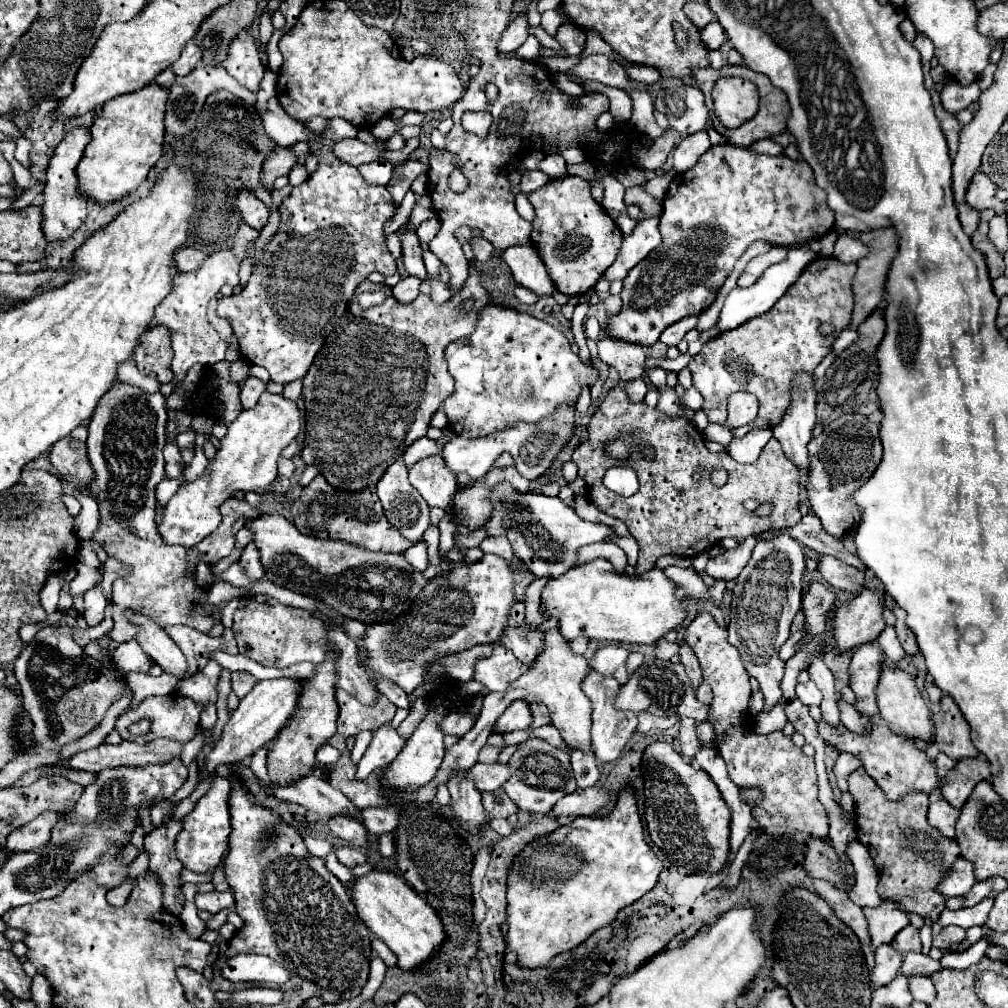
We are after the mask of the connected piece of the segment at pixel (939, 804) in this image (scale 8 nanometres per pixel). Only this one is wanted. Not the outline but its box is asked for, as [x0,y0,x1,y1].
[928,798,960,838]

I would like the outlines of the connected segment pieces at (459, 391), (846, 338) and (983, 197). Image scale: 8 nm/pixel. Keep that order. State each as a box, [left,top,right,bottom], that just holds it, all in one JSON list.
[[444,304,598,438],[832,328,858,354],[966,172,1004,214]]

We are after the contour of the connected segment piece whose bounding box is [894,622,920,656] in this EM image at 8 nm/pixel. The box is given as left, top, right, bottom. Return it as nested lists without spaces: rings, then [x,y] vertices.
[[[896,622],[896,632],[898,632],[898,640],[900,640],[900,644],[902,644],[902,648],[910,654],[910,656],[916,656],[920,650],[918,650],[918,644],[916,644],[916,636],[914,636],[914,632],[904,624],[904,622]]]

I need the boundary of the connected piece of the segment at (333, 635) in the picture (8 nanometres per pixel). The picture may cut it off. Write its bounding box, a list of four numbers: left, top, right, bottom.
[232,596,380,706]

